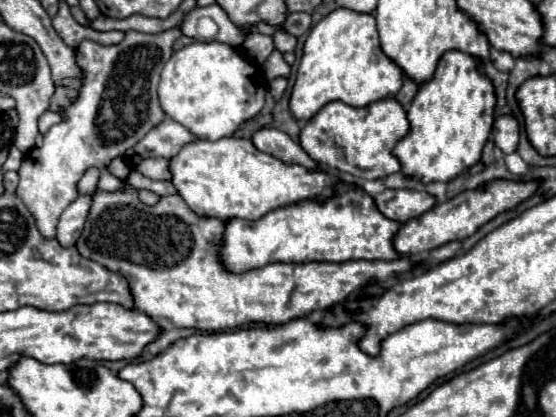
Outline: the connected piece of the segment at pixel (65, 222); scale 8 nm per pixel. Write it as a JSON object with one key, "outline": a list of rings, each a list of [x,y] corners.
{"outline":[[[79,195],[59,217],[57,225],[57,241],[61,247],[73,247],[83,231],[87,213],[91,209],[91,195]]]}

